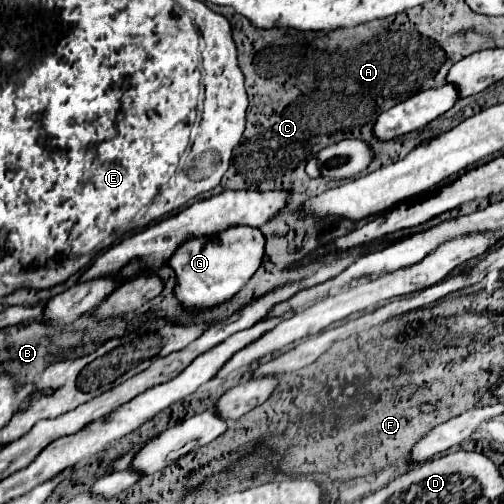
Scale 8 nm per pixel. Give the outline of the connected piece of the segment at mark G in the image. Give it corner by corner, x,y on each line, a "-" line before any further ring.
231,226
221,232
219,240
189,238
181,242
165,264
169,264
175,270
177,280
181,282
181,292
177,292
177,298
187,308
203,308
225,302
233,294
237,294
259,268
263,254
265,236
259,228

